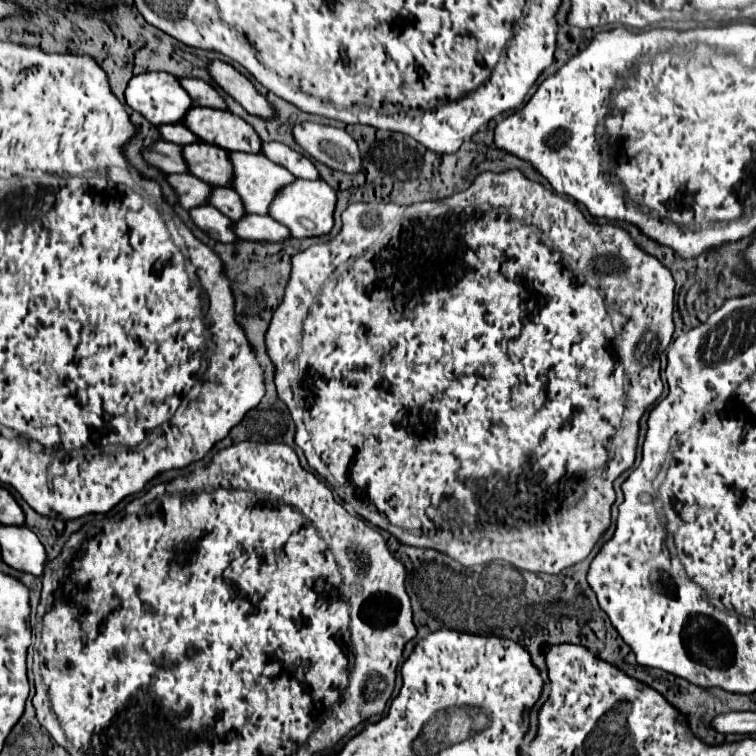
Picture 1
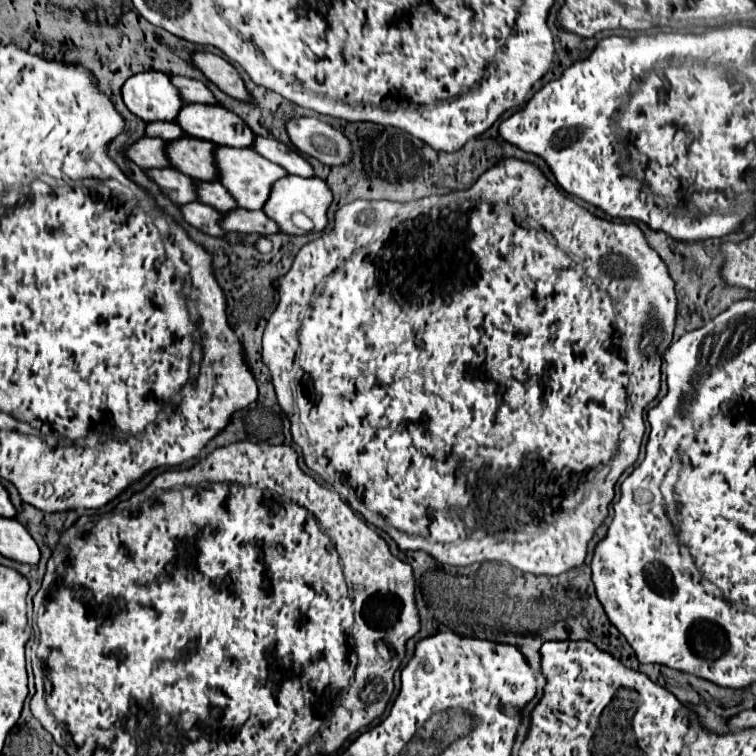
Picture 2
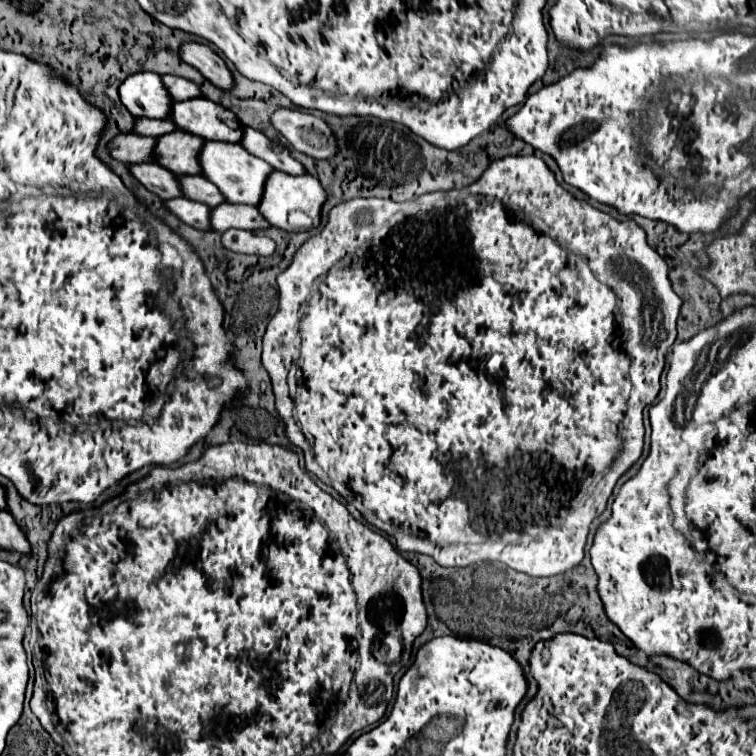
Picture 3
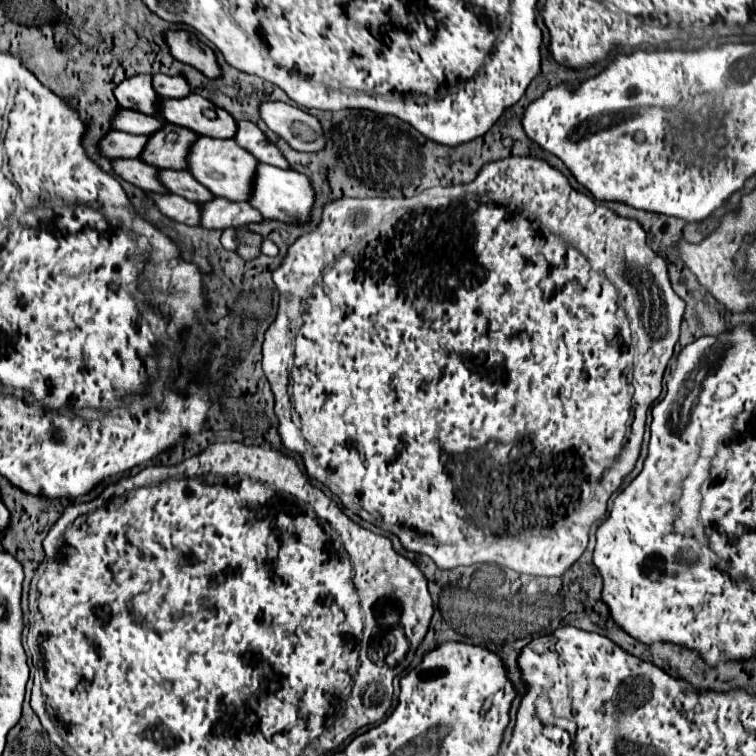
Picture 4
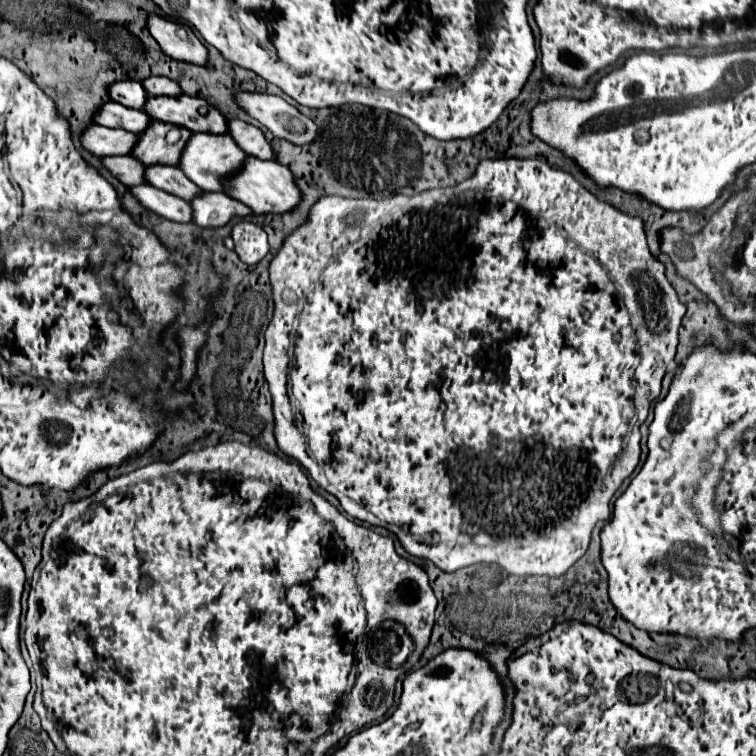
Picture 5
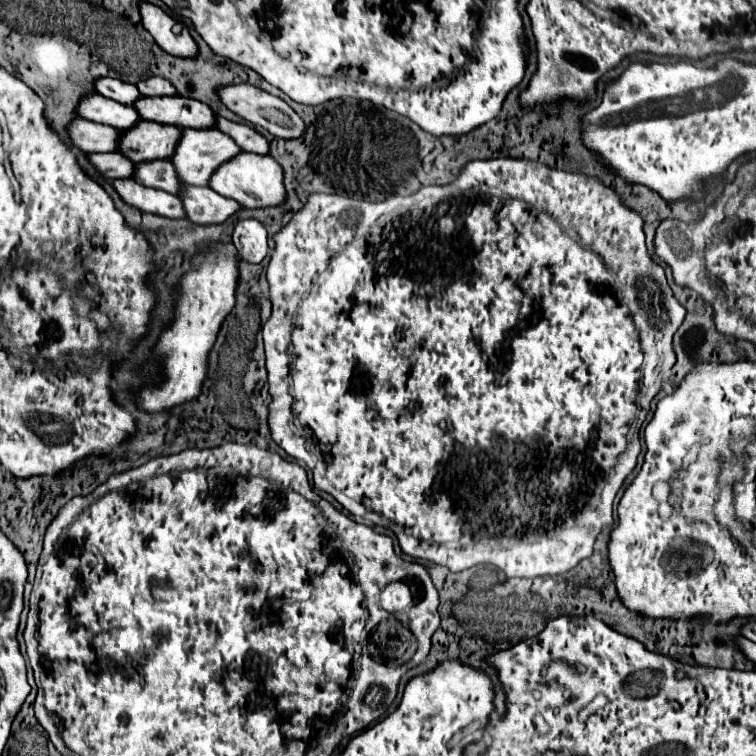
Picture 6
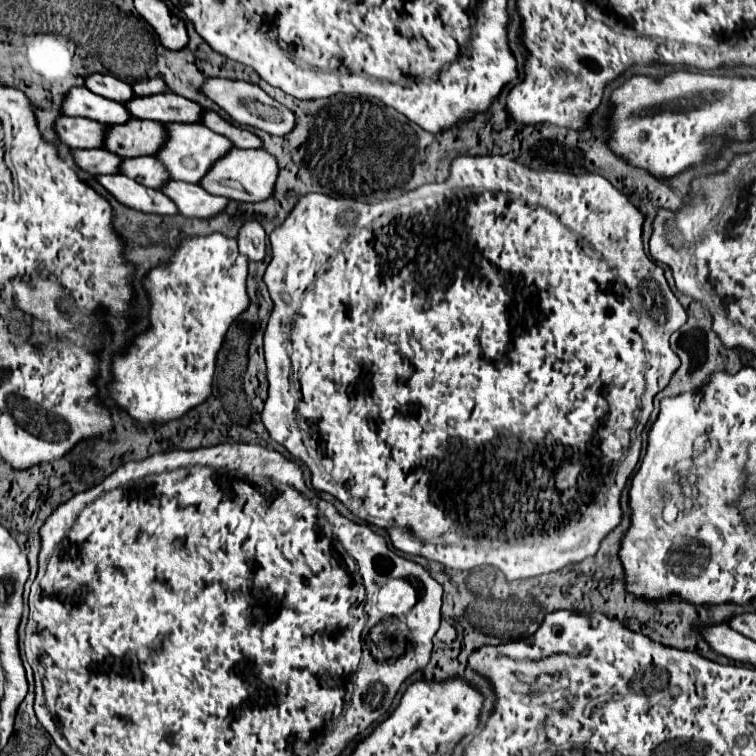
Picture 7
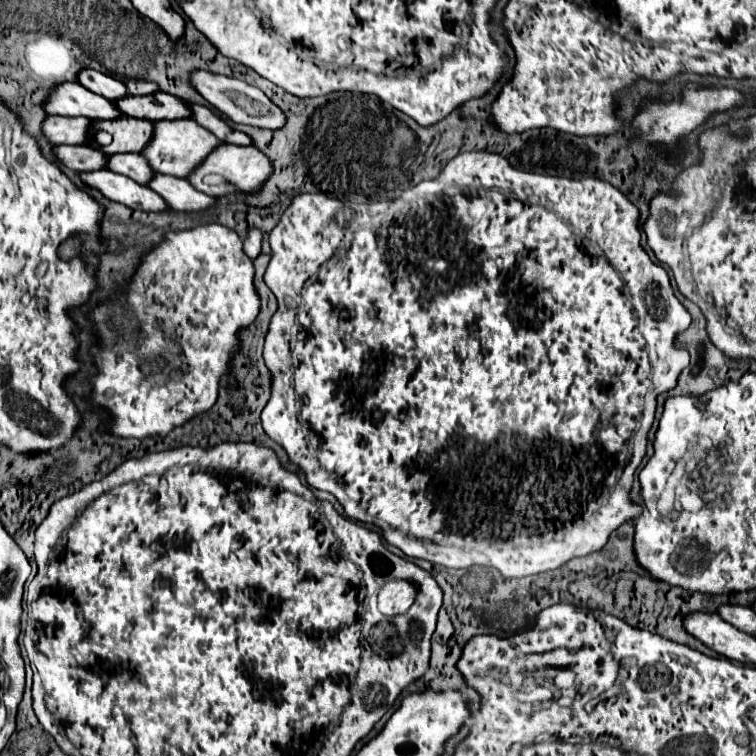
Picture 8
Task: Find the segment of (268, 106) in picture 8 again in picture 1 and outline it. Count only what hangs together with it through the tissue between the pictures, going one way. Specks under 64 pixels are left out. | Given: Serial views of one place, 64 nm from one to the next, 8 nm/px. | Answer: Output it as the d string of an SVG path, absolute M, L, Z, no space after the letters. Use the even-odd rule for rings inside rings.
M304 122L294 128L296 142L318 162L346 174L362 172L362 156L356 140L342 128Z

